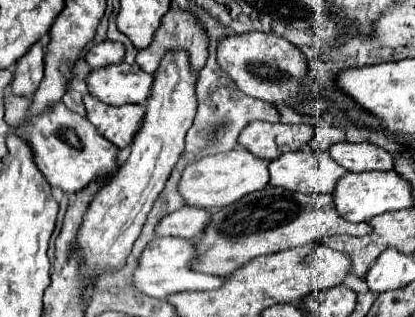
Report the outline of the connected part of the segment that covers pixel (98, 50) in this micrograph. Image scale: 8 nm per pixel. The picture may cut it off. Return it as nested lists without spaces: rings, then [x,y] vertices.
[[[105,40],[101,44],[95,44],[91,46],[91,50],[87,52],[85,56],[85,62],[91,66],[91,68],[103,68],[107,64],[119,64],[125,56],[125,48],[123,44],[119,42],[111,42],[111,40]]]

